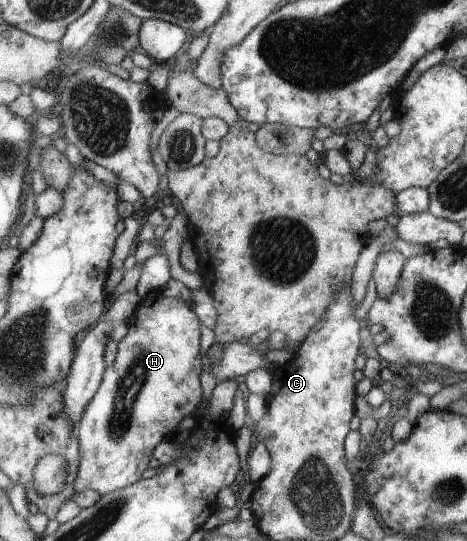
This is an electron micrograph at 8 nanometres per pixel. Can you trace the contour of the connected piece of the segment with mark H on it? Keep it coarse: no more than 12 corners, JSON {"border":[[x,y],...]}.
{"border":[[190,302],[140,303],[77,425],[75,492],[138,482],[208,404]]}

